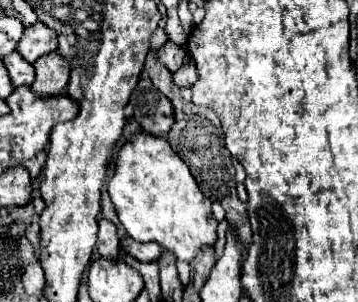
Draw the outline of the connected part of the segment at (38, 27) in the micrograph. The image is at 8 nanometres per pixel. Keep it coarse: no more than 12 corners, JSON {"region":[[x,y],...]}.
{"region":[[44,22],[24,30],[16,52],[28,62],[58,50],[54,30]]}

